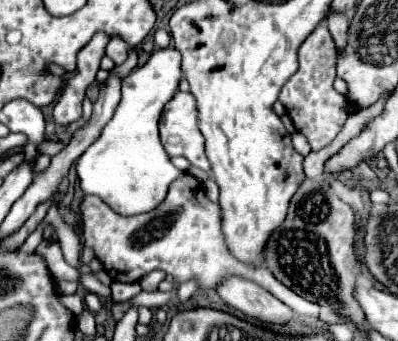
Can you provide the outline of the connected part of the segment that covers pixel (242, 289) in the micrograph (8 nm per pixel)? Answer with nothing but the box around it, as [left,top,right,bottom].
[217,277,295,325]

